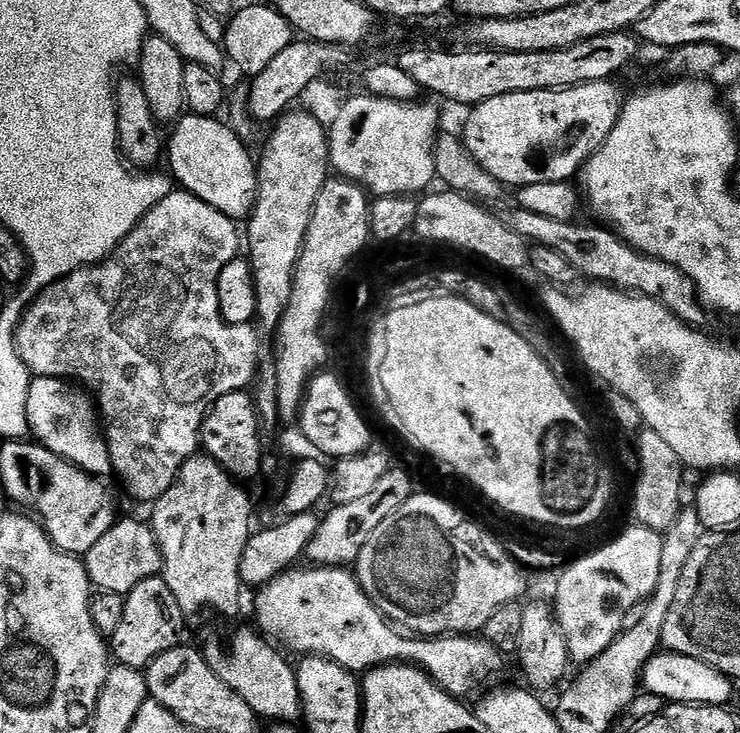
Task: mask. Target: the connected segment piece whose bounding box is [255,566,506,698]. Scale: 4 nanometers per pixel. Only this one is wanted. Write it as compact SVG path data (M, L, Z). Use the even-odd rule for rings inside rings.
M293 566L288 569L287 572L283 572L282 575L274 577L268 584L263 585L255 593L256 596L256 620L259 631L263 633L265 637L271 638L273 641L279 642L281 645L289 644L294 651L300 652L299 654L307 654L310 656L324 656L327 660L333 660L338 662L342 667L347 668L349 672L353 674L363 674L370 668L378 668L381 664L387 664L389 662L411 662L424 669L433 680L436 681L440 687L450 693L450 695L457 698L468 698L475 688L483 689L485 686L491 685L496 675L504 668L504 660L506 660L505 653L500 652L494 646L490 646L490 642L483 638L477 638L472 634L449 634L443 638L417 638L412 634L405 634L399 627L393 626L389 621L385 620L383 614L381 614L377 608L372 604L372 599L362 590L362 586L356 580L355 571L349 570L344 566L307 566L308 568L300 568L301 566Z

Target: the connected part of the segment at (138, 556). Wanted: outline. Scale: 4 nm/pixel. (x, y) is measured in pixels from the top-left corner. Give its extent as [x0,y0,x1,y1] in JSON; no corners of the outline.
[83,519,164,597]

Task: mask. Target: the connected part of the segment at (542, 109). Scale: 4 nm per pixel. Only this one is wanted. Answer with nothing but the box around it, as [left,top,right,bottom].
[462,79,626,190]

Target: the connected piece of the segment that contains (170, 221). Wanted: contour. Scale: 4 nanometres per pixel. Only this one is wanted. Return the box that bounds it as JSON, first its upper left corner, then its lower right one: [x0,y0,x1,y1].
[16,190,260,500]

